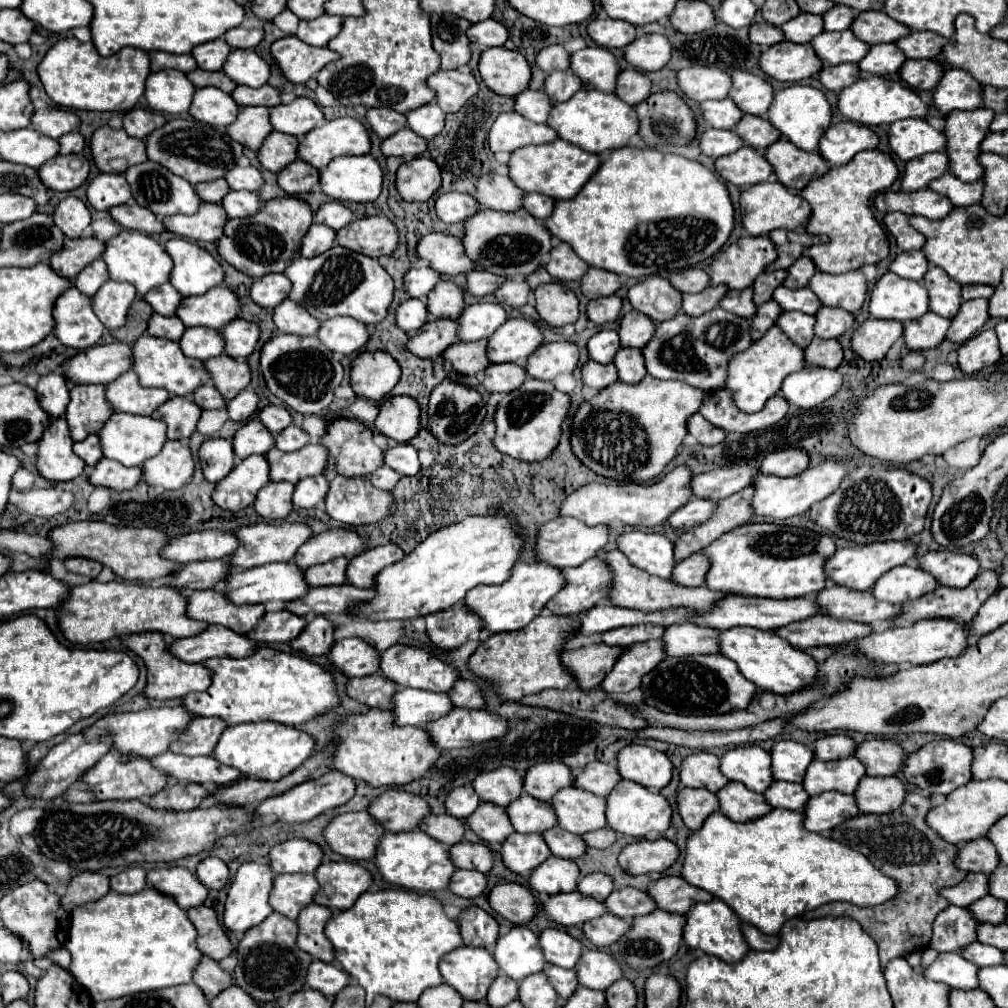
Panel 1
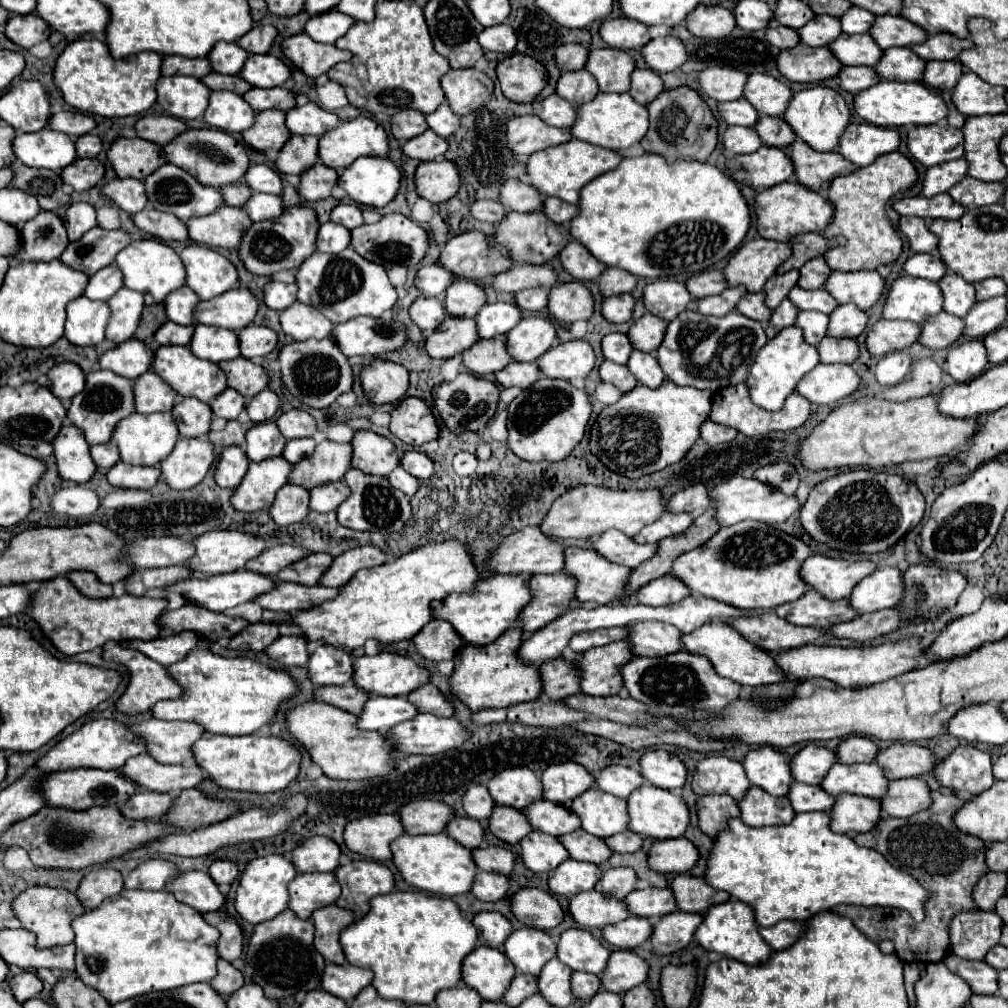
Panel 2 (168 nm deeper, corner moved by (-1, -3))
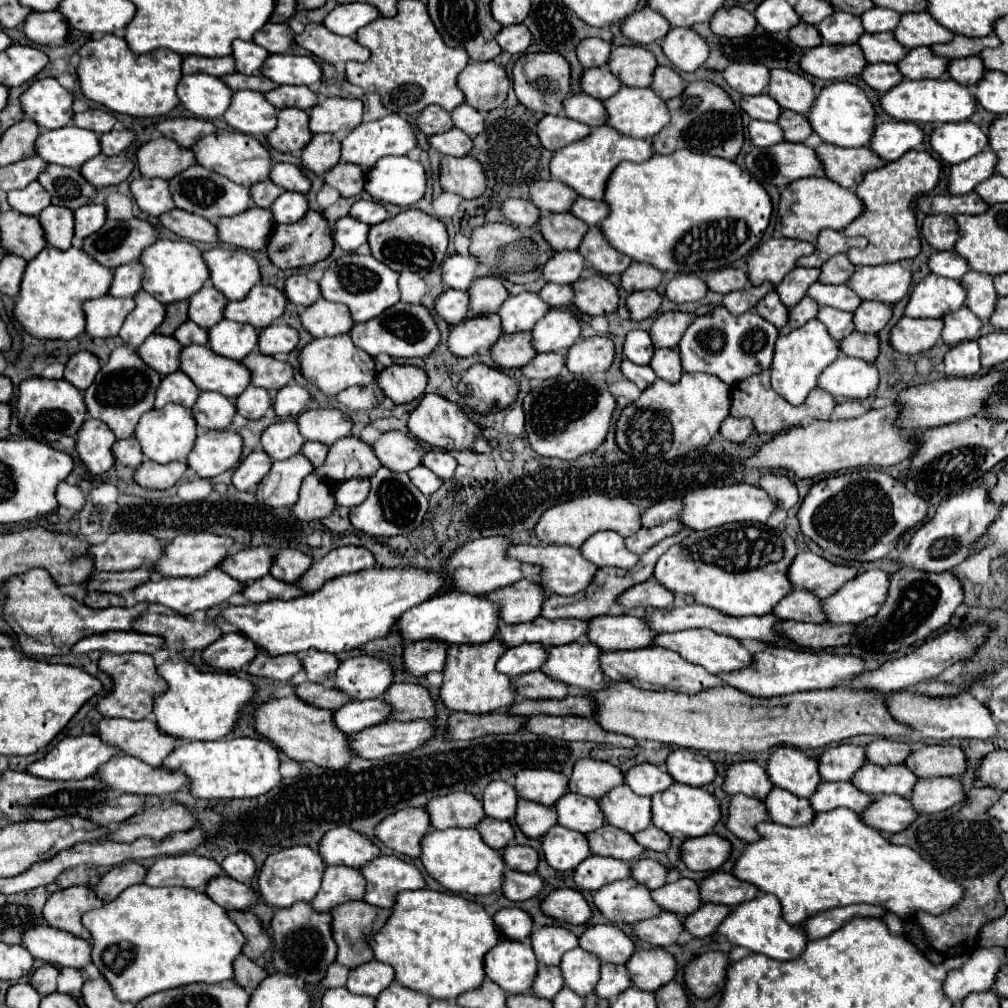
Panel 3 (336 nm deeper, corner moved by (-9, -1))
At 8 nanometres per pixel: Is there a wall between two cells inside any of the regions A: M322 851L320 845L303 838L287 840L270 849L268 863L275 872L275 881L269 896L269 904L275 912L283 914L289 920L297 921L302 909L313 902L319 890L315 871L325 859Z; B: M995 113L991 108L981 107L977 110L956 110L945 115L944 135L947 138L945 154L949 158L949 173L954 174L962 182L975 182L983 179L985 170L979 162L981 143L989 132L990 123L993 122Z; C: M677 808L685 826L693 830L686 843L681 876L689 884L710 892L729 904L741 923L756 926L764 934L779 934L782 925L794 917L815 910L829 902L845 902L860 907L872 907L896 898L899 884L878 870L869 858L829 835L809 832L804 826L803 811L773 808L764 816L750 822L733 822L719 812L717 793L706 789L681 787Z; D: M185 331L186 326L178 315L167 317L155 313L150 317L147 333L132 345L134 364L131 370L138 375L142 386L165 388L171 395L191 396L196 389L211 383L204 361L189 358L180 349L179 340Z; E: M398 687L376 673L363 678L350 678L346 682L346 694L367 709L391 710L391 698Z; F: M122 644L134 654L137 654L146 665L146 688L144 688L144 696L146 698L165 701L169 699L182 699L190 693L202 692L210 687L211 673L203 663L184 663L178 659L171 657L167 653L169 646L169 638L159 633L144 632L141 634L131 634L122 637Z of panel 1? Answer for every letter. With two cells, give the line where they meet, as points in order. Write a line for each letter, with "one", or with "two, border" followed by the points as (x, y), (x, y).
A: two, border (314, 873), (283, 872), (275, 875)
B: one
C: two, border (718, 811), (714, 811), (693, 831)
D: two, border (147, 334), (163, 337), (178, 342)
E: one
F: one

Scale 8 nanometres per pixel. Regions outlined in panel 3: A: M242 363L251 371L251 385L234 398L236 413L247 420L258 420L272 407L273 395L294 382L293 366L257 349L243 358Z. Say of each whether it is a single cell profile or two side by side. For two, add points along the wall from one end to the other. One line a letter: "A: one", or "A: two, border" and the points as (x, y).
A: two, border (251, 384), (265, 387), (273, 394)

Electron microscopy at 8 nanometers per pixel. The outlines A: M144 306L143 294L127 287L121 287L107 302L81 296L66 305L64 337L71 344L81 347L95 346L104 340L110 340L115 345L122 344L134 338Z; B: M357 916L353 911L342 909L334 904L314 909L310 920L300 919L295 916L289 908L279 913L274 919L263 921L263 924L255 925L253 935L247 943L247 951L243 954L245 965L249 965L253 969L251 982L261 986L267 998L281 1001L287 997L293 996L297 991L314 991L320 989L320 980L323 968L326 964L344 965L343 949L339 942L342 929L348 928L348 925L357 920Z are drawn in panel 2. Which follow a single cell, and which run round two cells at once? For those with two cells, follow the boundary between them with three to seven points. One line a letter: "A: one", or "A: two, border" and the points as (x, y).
A: two, border (107, 302), (109, 319), (105, 327), (106, 339)
B: two, border (309, 920), (313, 925), (312, 945), (326, 963)

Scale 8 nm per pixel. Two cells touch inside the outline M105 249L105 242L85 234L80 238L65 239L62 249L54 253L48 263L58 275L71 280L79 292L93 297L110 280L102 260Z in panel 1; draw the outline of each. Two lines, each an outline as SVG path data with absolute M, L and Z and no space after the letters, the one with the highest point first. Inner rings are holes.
M85 234L80 238L65 239L62 249L54 253L48 263L58 275L73 282L86 266L102 257L105 249L105 242Z
M98 257L94 262L86 266L81 274L78 274L72 284L85 296L93 297L108 280L110 280L110 274L106 263L104 263L102 257Z

